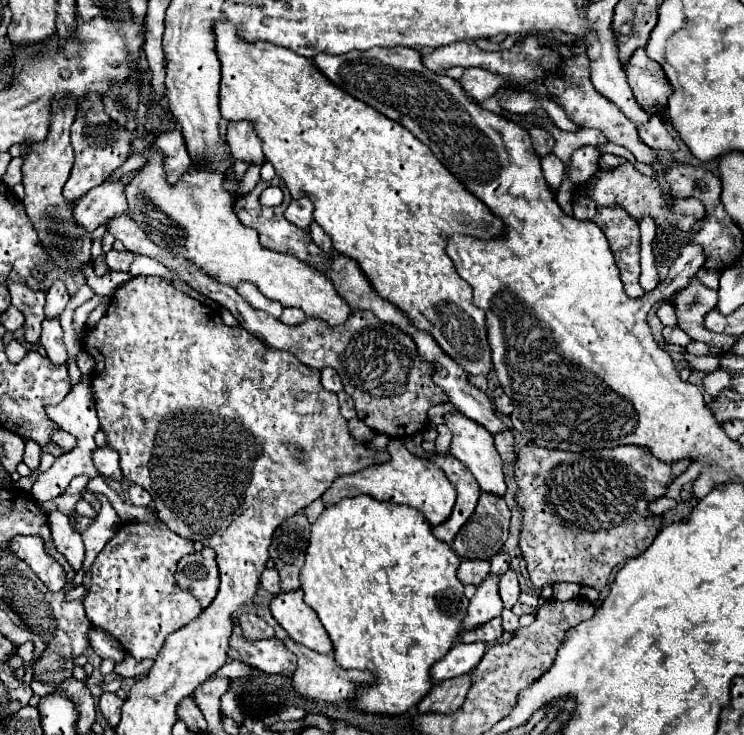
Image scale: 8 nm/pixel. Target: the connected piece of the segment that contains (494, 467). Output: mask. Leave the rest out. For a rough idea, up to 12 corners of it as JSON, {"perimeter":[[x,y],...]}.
{"perimeter":[[462,413],[446,415],[450,453],[484,493],[504,497],[494,437]]}

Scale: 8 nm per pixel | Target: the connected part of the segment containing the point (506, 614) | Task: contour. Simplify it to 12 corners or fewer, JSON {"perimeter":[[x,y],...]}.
{"perimeter":[[508,609],[502,611],[506,633],[520,629],[518,617]]}

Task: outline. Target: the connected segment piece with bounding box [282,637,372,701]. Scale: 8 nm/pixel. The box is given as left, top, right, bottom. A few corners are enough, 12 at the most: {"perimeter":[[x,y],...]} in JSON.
{"perimeter":[[286,637],[298,657],[294,689],[308,699],[352,699],[372,673]]}

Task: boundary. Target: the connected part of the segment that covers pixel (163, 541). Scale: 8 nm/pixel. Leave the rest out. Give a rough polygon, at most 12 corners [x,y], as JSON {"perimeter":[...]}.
{"perimeter":[[156,513],[90,569],[92,625],[138,661],[202,613],[174,579],[192,541]]}

